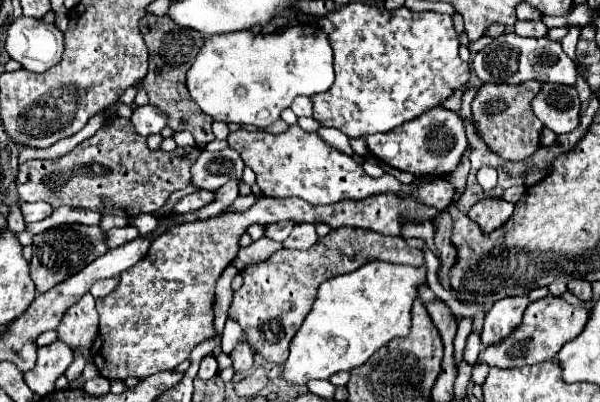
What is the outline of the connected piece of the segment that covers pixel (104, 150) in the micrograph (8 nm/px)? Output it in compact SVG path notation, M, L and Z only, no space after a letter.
M113 118L95 136L83 140L79 146L75 146L75 150L71 150L61 158L29 160L21 164L17 174L17 190L23 202L43 200L53 208L71 206L71 208L93 210L99 214L117 214L117 216L135 218L141 212L157 212L175 190L187 188L191 184L193 160L197 160L199 154L201 154L199 146L193 146L193 148L177 146L173 152L163 152L163 150L151 152L147 148L145 138L133 132L133 124L127 118Z

